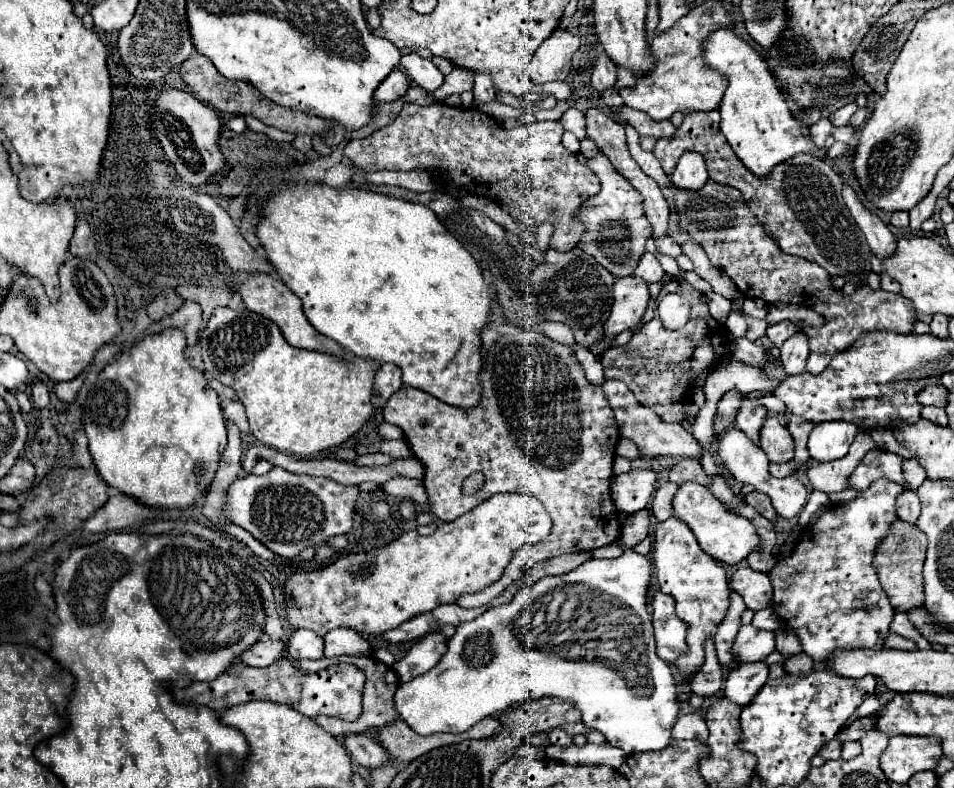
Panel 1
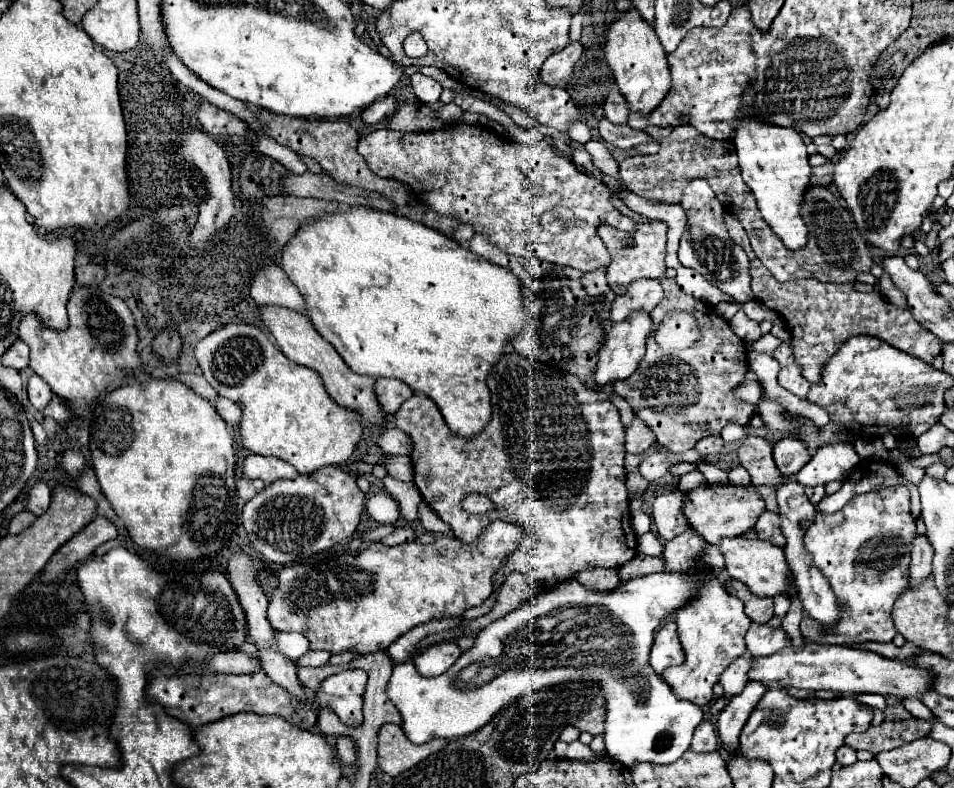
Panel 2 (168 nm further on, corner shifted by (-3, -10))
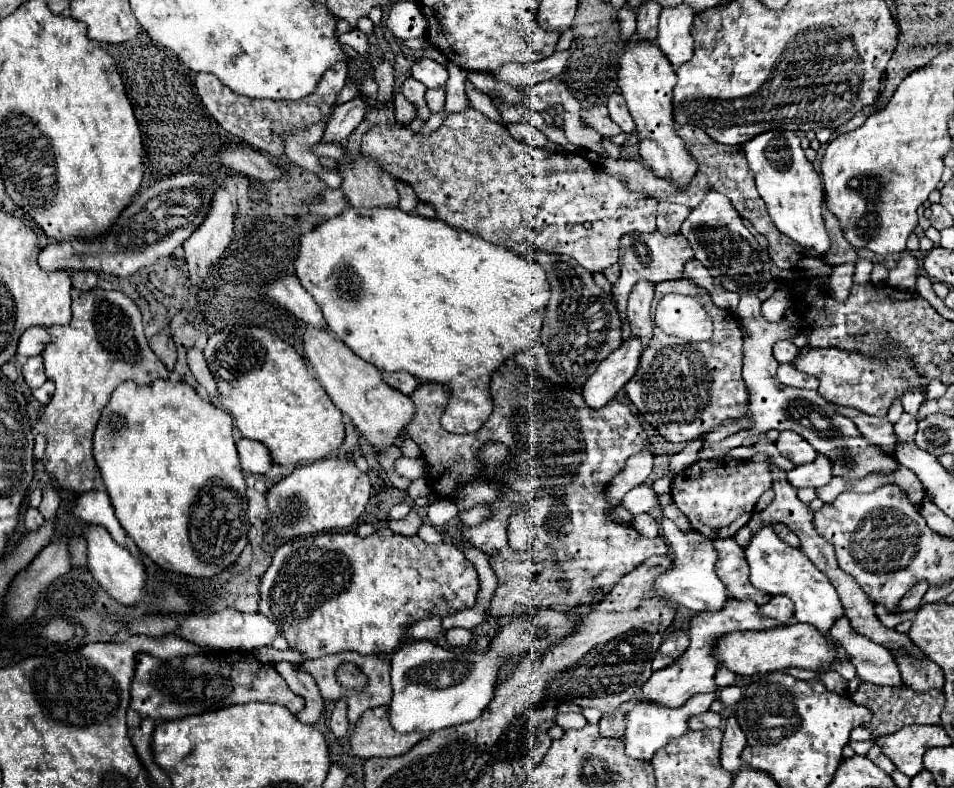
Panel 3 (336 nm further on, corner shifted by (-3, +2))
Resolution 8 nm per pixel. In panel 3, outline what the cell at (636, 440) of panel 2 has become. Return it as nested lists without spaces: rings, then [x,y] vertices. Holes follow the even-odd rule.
[[[640,453],[640,455],[630,457],[626,465],[622,467],[622,471],[610,481],[610,487],[606,489],[606,501],[610,505],[620,505],[624,495],[632,487],[646,483],[648,475],[652,473],[652,467],[654,467],[654,459],[651,455]]]

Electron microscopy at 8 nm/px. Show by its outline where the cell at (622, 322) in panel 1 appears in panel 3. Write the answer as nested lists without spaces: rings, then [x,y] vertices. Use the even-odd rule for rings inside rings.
[[[632,337],[624,341],[614,353],[610,353],[602,365],[598,365],[596,373],[590,377],[590,381],[586,381],[582,389],[582,397],[590,409],[602,409],[608,405],[630,381],[630,377],[636,375],[642,351],[642,343]]]

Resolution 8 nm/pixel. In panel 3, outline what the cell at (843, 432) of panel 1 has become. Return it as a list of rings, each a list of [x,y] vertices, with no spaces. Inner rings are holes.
[[[818,455],[816,461],[806,463],[806,465],[796,465],[792,471],[786,473],[786,479],[790,481],[790,485],[794,489],[802,489],[802,487],[822,487],[832,479],[830,473],[830,461],[826,461],[826,457]]]

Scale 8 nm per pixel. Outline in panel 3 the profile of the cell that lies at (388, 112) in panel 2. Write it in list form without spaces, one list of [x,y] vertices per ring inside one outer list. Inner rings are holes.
[[[356,97],[348,103],[336,105],[336,109],[332,111],[332,115],[324,127],[322,143],[344,143],[344,141],[348,141],[352,131],[364,119],[364,113],[366,113],[366,103],[362,101],[362,97]]]

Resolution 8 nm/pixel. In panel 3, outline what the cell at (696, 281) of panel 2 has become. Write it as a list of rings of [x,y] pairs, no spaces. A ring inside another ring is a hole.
[[[740,295],[740,305],[736,309],[740,329],[743,337],[743,369],[742,376],[746,389],[748,389],[748,415],[752,417],[750,425],[742,428],[738,433],[733,434],[717,444],[721,449],[732,449],[742,445],[742,439],[752,437],[752,435],[764,435],[770,429],[776,431],[794,431],[800,437],[804,437],[820,455],[828,457],[832,461],[832,475],[834,477],[846,477],[846,479],[862,479],[866,475],[878,473],[878,475],[890,475],[894,473],[900,463],[884,453],[878,445],[872,445],[864,441],[862,433],[854,425],[852,419],[836,413],[836,407],[826,401],[818,391],[808,391],[806,395],[802,389],[796,387],[786,387],[776,379],[776,369],[778,361],[774,361],[774,355],[770,353],[774,341],[778,339],[792,339],[798,333],[804,331],[802,323],[790,325],[786,321],[770,323],[762,317],[760,311],[762,301],[758,295]],[[854,471],[854,475],[852,475]],[[848,473],[848,475],[844,475]]]

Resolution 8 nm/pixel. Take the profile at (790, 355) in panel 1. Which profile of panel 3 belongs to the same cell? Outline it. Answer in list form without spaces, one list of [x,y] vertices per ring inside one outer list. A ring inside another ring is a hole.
[[[786,363],[778,367],[778,381],[790,387],[804,387],[804,389],[818,389],[818,379],[808,375],[808,373],[800,373],[798,369],[794,369],[794,365]]]

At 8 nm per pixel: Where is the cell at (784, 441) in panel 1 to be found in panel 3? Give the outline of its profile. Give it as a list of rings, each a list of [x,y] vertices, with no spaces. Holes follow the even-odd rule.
[[[780,433],[776,447],[784,457],[792,459],[796,465],[810,463],[818,457],[818,453],[814,453],[814,449],[810,449],[810,445],[806,445],[806,441],[798,437],[798,433]]]

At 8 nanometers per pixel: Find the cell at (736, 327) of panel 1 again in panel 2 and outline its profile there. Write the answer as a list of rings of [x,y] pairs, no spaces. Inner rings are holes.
[[[764,335],[756,341],[752,341],[748,347],[752,353],[772,353],[772,349],[776,349],[780,345],[780,339],[774,335]]]

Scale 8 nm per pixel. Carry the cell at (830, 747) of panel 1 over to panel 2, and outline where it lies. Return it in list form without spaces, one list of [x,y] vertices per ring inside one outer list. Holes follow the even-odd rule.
[[[844,745],[844,747],[840,747],[840,749],[836,751],[836,761],[838,761],[840,765],[852,765],[852,763],[856,761],[856,751]]]

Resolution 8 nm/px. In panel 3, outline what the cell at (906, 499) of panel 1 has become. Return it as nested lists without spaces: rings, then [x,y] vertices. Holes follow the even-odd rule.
[[[922,581],[922,583],[914,585],[914,589],[910,589],[910,593],[906,593],[906,597],[902,597],[902,601],[898,603],[896,611],[904,613],[904,611],[912,611],[912,609],[916,609],[916,607],[920,605],[920,601],[922,601],[922,597],[924,597],[924,593],[926,593],[926,591],[928,591],[926,581]]]

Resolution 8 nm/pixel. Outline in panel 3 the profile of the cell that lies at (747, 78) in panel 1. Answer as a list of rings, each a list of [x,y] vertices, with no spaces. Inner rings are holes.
[[[762,133],[760,137],[754,137],[744,145],[744,153],[750,169],[756,175],[758,193],[764,199],[770,219],[778,227],[778,231],[788,235],[804,249],[814,249],[818,255],[828,253],[830,237],[822,219],[822,181],[820,175],[814,171],[812,163],[808,163],[808,159],[804,157],[804,149],[800,147],[800,139],[796,137],[796,133]]]

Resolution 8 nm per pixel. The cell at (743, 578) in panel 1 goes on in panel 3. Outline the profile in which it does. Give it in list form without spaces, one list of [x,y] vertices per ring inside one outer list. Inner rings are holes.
[[[716,539],[714,549],[718,553],[716,561],[716,575],[722,579],[726,589],[730,591],[730,597],[738,601],[756,601],[760,607],[770,601],[766,593],[756,589],[748,579],[748,563],[744,557],[744,549],[734,539]]]

